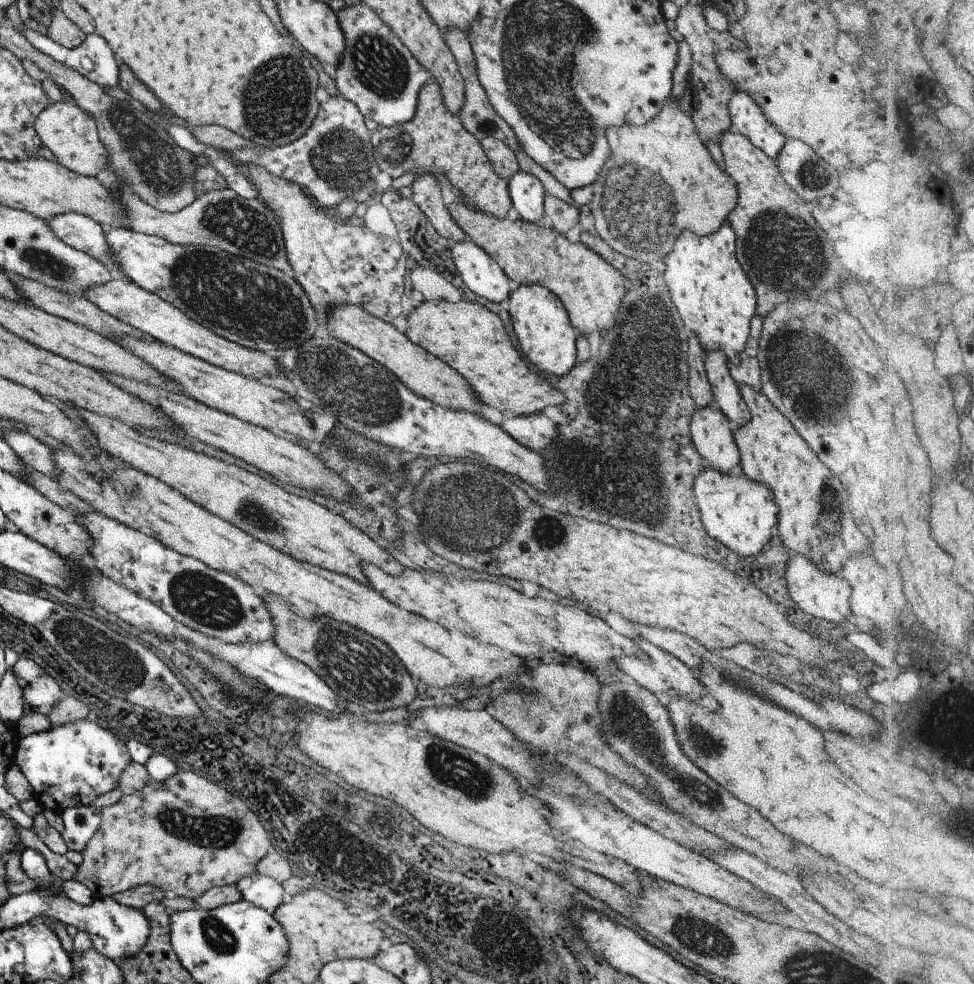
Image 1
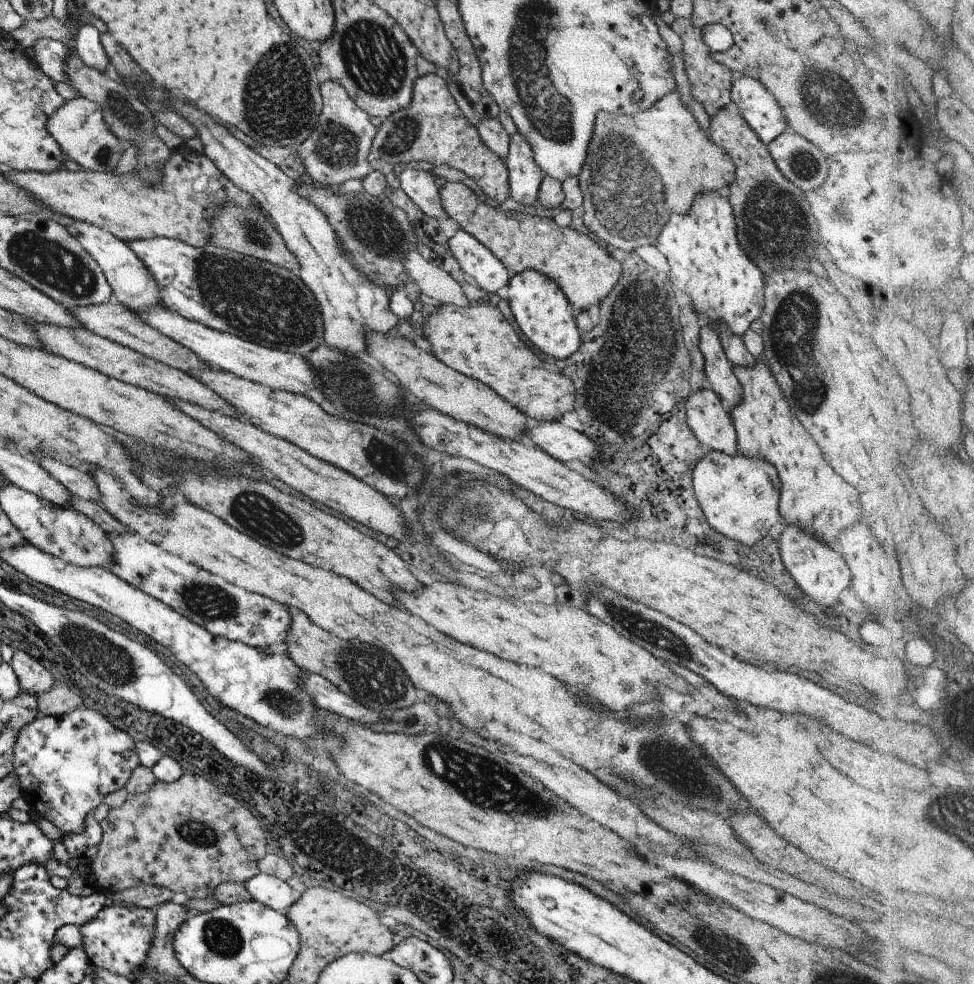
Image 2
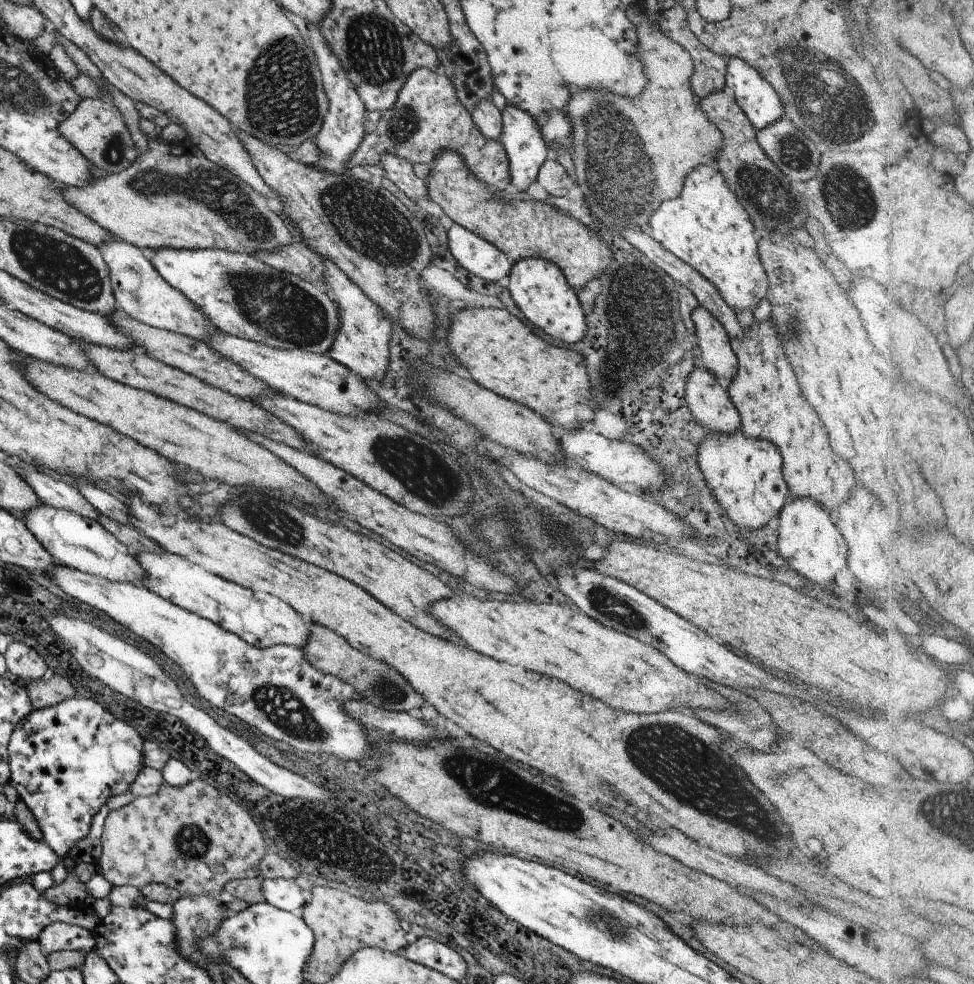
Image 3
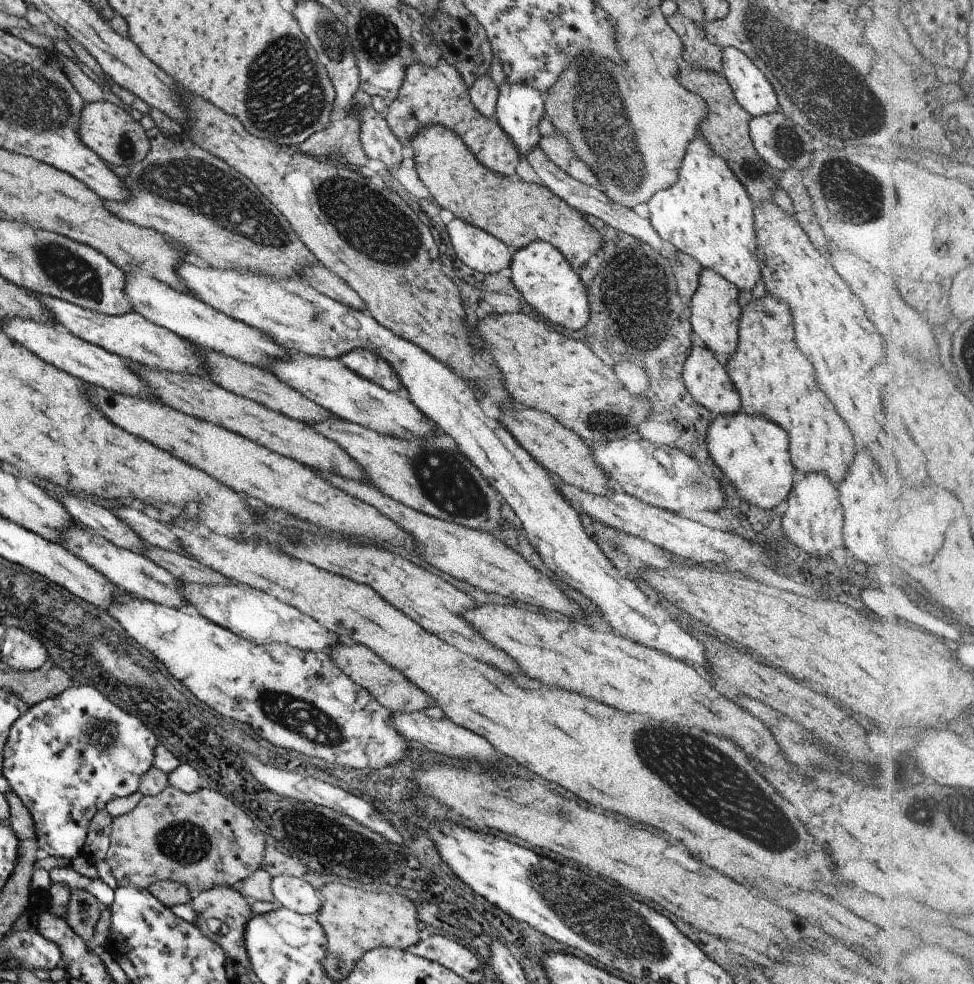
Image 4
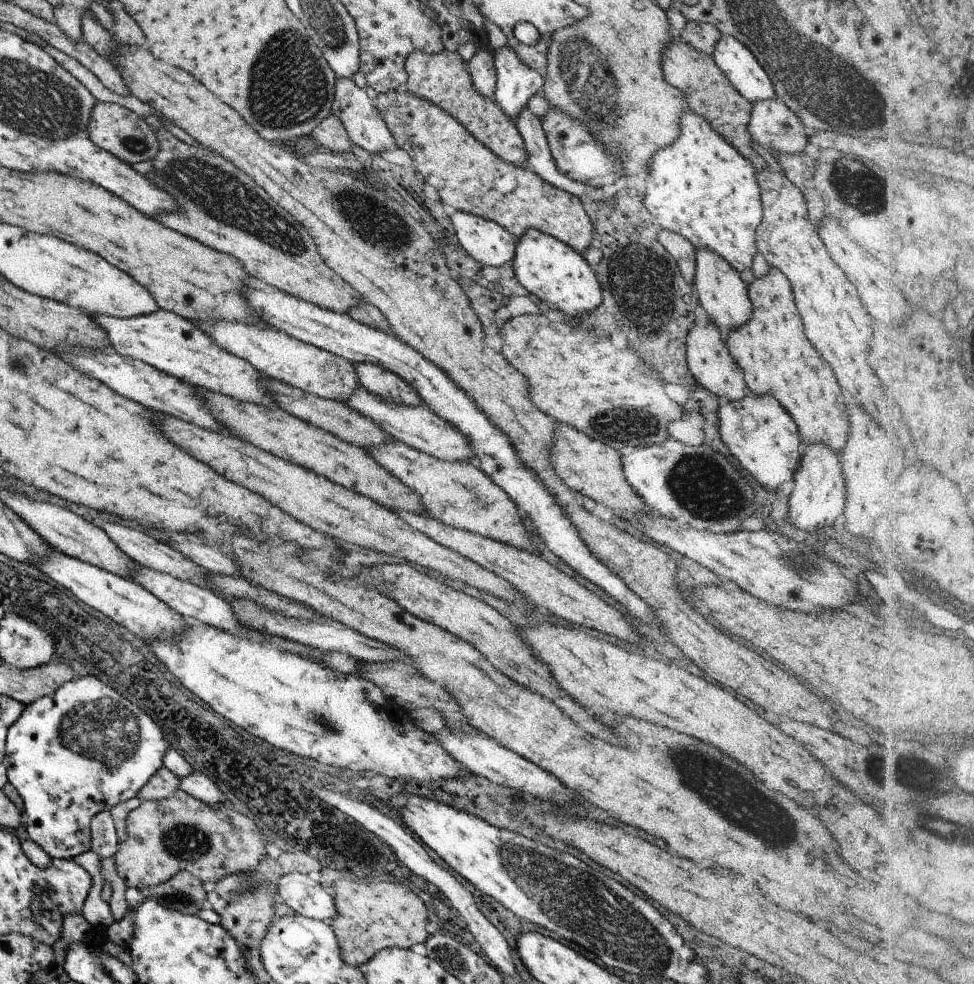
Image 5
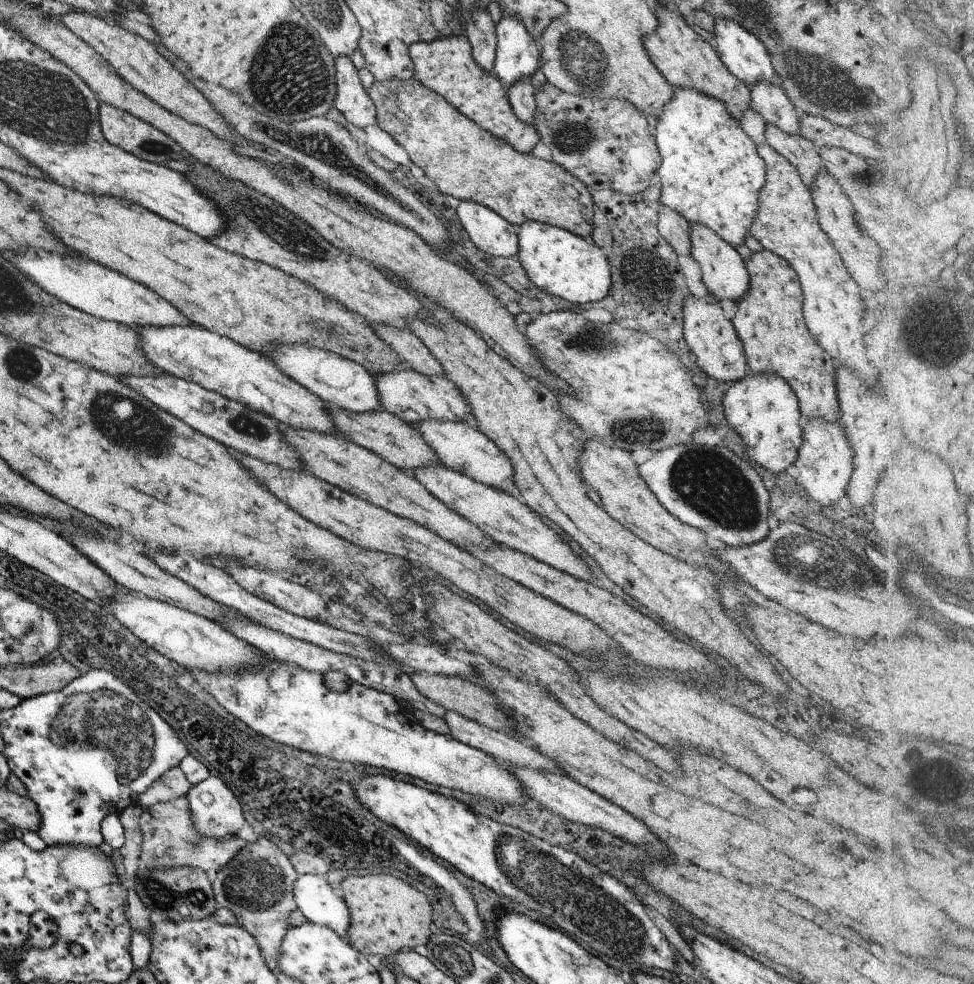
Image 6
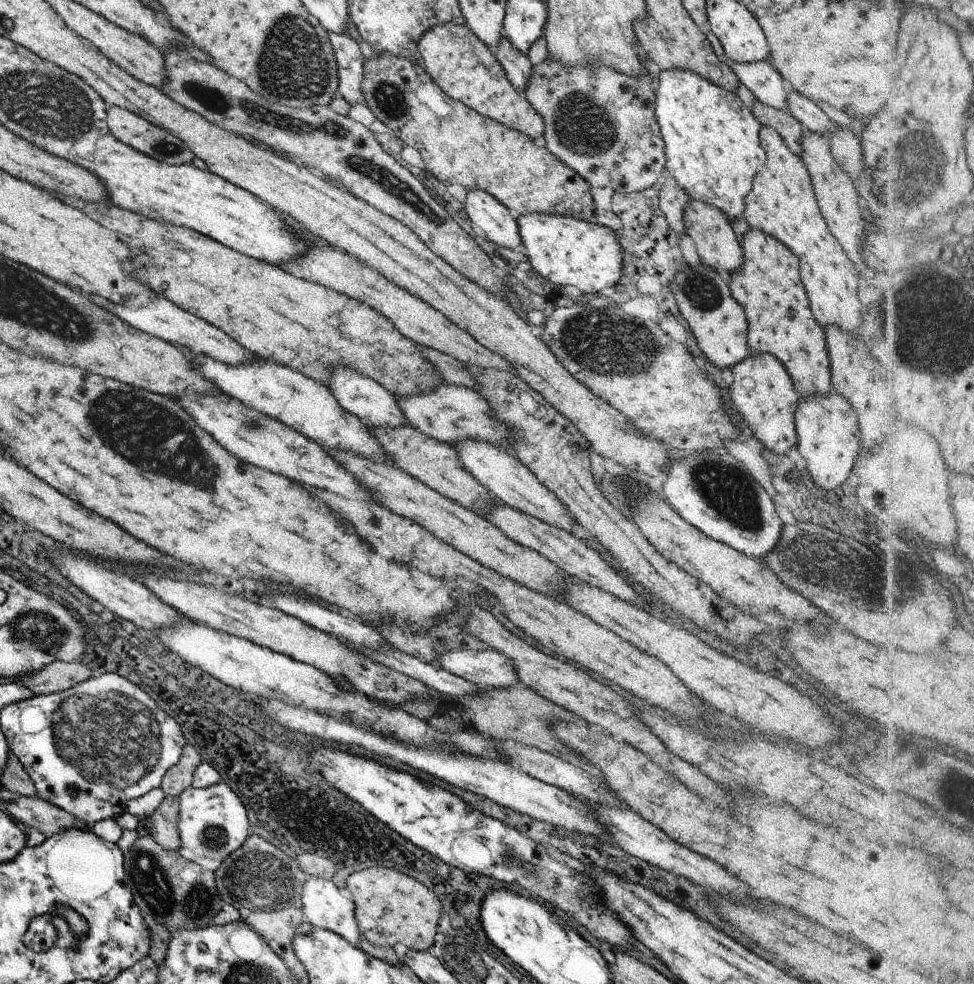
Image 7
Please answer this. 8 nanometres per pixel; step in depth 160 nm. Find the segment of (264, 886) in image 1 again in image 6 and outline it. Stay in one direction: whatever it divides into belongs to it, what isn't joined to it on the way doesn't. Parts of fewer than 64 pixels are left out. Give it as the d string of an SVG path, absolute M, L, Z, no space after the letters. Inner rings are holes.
M299 875L292 883L292 898L296 909L312 924L333 930L345 938L349 914L342 896L335 896L325 876Z

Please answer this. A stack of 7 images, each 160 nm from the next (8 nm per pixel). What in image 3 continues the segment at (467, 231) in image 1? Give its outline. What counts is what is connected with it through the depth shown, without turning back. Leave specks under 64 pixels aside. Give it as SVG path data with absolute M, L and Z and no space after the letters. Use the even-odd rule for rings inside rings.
M439 149L432 156L432 164L424 178L427 198L441 207L452 220L500 250L511 264L527 257L550 260L561 269L565 280L576 291L589 278L609 264L611 252L605 242L581 225L577 219L559 209L534 199L507 201L483 184L469 169L453 149Z

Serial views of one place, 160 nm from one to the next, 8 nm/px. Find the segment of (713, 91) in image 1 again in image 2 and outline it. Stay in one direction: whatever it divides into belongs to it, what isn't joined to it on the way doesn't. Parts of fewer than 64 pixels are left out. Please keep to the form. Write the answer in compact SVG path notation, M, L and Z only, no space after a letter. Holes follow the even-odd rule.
M685 17L674 18L668 26L681 38L681 54L683 54L684 70L690 82L692 97L701 103L709 118L721 107L731 106L731 71L724 64L719 64L711 58L710 48L703 44L701 27L696 27Z

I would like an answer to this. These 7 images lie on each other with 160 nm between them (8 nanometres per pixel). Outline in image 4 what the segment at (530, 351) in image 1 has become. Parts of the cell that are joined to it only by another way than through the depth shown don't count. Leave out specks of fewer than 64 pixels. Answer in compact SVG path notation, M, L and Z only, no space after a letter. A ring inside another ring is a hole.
M535 239L512 252L509 272L511 282L521 293L523 300L541 314L541 318L562 330L574 331L589 320L589 302L576 271L551 243Z

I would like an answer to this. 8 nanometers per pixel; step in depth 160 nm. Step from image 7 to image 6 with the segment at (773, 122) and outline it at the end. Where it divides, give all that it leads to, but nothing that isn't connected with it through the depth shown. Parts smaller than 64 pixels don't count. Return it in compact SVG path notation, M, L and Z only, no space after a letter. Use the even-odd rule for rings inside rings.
M771 124L765 125L764 134L767 146L783 156L795 168L805 188L811 190L813 180L823 168L817 148L798 134L785 134Z

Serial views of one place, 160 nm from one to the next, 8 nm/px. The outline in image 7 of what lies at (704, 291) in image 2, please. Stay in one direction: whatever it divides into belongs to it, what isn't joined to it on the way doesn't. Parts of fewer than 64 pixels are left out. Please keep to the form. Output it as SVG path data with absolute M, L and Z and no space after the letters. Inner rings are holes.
M689 70L654 71L654 83L653 110L664 144L664 168L683 194L691 200L715 206L730 224L743 214L745 196L751 190L755 174L765 164L765 154L758 138L760 123L734 92L727 92Z

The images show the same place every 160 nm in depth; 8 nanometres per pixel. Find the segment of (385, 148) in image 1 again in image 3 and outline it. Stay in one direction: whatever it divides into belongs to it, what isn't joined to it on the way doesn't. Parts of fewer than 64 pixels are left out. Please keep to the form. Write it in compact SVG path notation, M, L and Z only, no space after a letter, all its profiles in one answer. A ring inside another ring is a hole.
M421 67L412 70L405 79L403 86L398 90L393 106L380 112L380 117L375 124L374 131L365 135L359 146L353 151L349 160L344 164L344 170L348 171L353 166L365 166L365 164L377 164L383 153L393 153L403 160L410 162L425 162L432 164L432 156L439 149L453 149L462 158L466 169L475 175L483 184L491 190L503 190L510 183L508 160L502 144L497 140L487 140L475 126L470 111L467 110L457 98L450 78L443 72L432 71Z

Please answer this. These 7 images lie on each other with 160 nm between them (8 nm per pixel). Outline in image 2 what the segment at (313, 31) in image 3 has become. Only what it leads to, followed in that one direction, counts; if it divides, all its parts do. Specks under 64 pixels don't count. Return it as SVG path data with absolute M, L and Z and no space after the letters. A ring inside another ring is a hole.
M323 81L319 90L322 109L318 123L296 149L304 164L304 178L312 184L335 189L345 180L362 180L371 172L366 158L376 127L369 122L369 115L349 98L347 91L337 81Z

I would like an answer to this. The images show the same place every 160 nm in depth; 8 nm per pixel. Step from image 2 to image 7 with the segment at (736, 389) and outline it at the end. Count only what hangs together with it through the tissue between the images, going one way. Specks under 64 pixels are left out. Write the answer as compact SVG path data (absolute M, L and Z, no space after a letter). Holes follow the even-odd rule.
M690 199L683 210L683 224L685 224L685 234L693 241L700 262L713 268L728 281L731 274L739 270L743 262L743 254L725 214L721 214L721 210L717 210L715 206Z

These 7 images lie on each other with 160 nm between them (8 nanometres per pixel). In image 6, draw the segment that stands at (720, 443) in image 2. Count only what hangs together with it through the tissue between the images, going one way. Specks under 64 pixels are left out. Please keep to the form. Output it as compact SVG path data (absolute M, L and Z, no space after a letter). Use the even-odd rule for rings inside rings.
M705 292L703 296L687 294L682 310L682 334L688 350L694 355L694 363L707 377L727 385L747 374L743 346L730 320L723 316L717 300Z

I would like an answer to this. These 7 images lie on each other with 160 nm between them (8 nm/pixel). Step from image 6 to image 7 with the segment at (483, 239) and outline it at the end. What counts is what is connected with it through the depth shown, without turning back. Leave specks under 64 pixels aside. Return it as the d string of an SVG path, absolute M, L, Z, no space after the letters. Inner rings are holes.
M481 189L468 190L463 208L472 227L487 242L507 250L520 249L521 240L514 215L493 196Z

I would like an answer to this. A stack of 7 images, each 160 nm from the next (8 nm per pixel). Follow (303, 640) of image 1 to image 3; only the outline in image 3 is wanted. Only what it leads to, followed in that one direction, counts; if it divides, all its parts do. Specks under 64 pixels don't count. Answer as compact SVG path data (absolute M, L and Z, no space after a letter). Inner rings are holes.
M309 624L309 626L308 641L301 650L304 652L307 662L315 669L340 678L352 686L363 700L381 707L383 710L407 712L412 708L421 708L423 698L419 694L415 694L415 690L396 670L384 662L379 662L355 650L342 636L335 634L327 627L315 624Z

